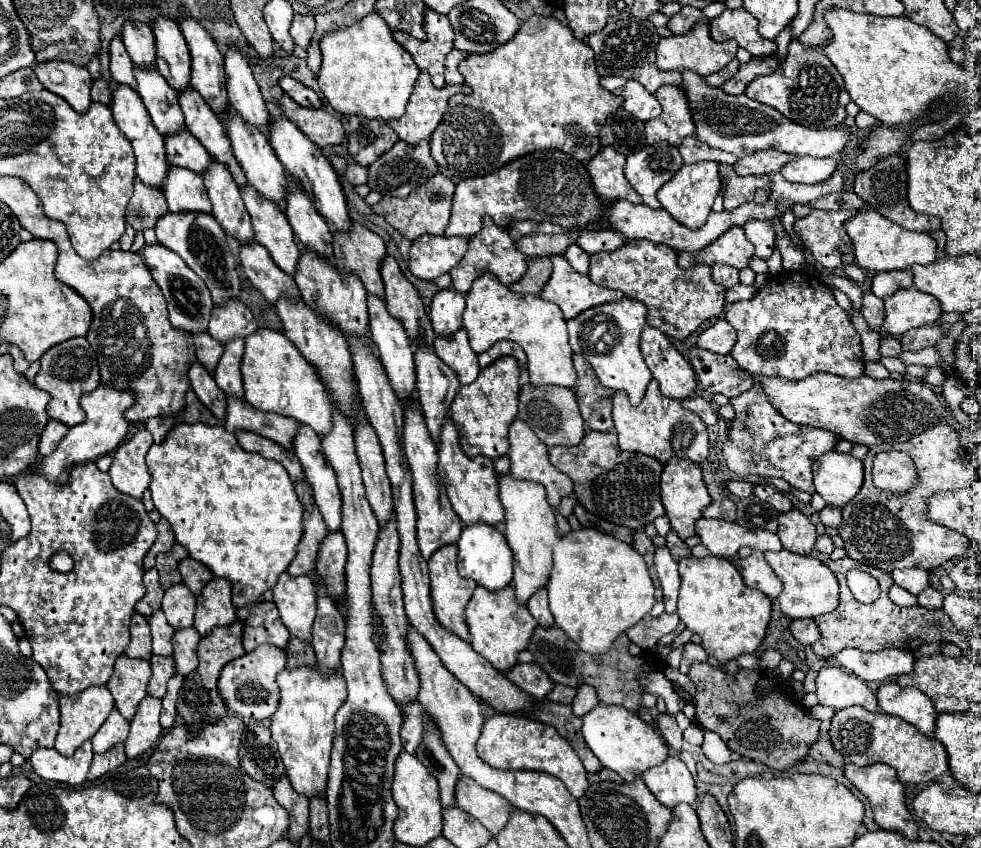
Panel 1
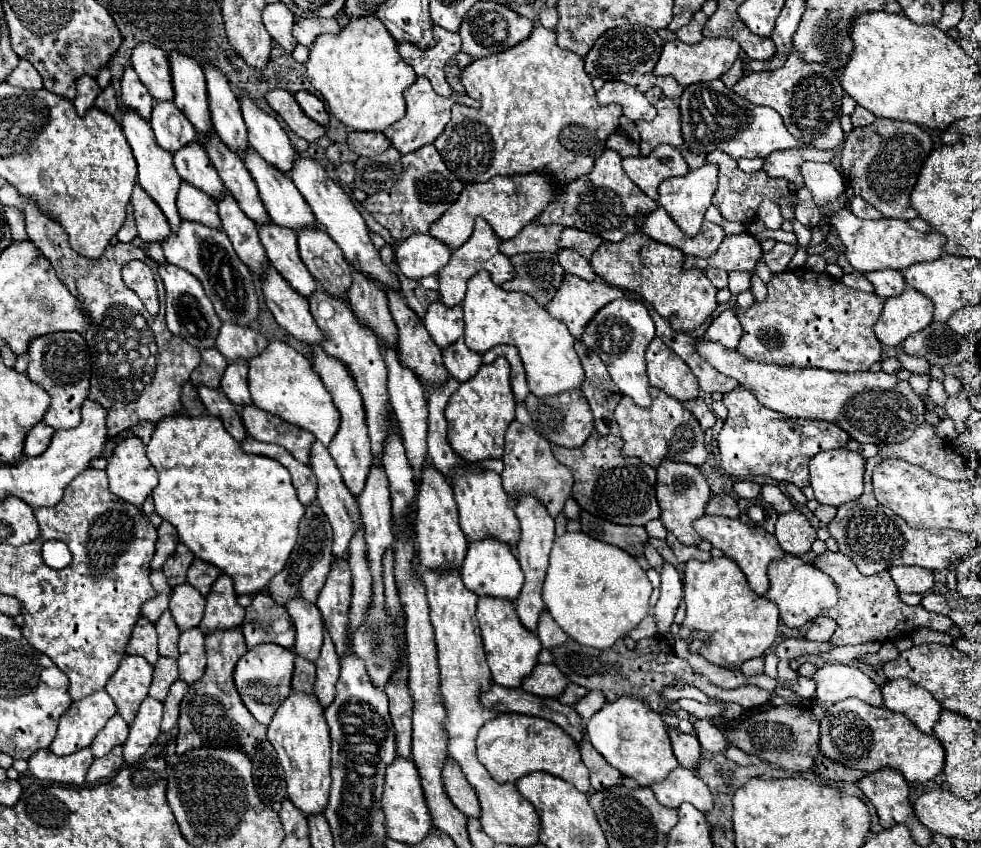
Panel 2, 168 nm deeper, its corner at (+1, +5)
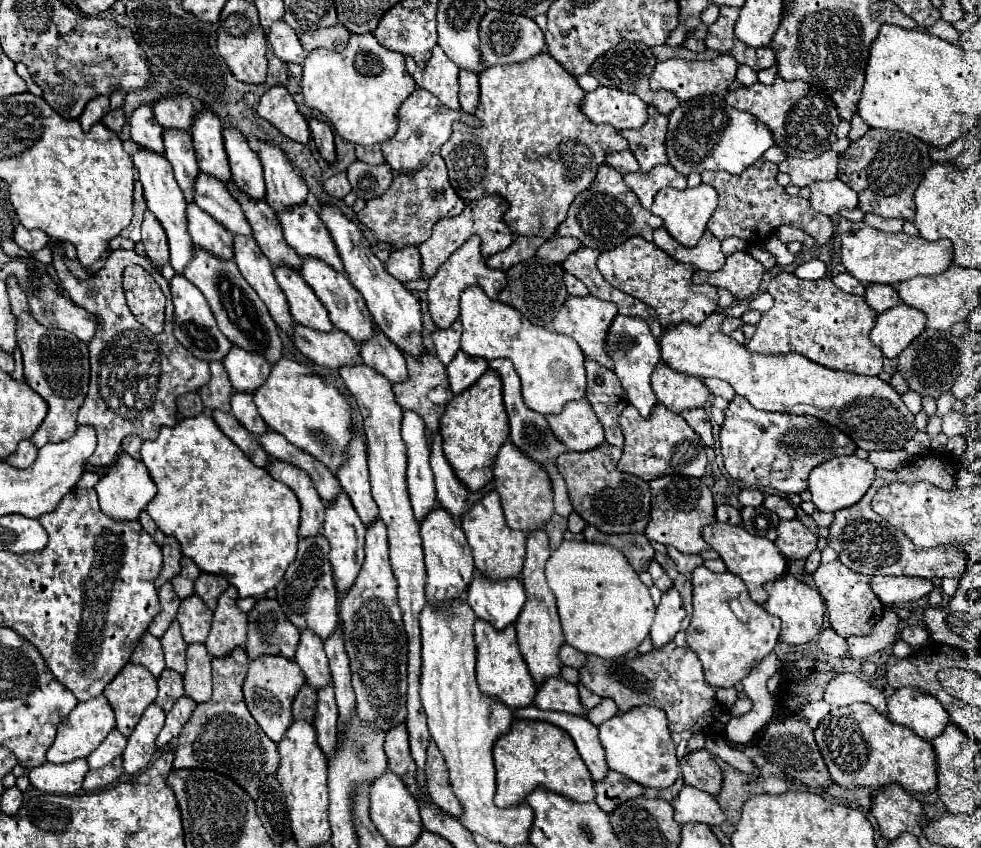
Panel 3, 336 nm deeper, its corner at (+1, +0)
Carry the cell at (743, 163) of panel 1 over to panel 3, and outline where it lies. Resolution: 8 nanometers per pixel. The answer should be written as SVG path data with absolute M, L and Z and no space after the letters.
M827 150L815 160L787 158L779 164L779 170L789 174L791 184L803 188L815 180L835 180L837 178L837 154Z

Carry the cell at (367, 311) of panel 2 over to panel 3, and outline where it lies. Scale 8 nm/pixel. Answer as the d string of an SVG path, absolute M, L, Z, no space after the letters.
M377 332L369 342L361 344L361 358L363 364L383 374L391 384L407 380L407 366L401 350L381 332Z

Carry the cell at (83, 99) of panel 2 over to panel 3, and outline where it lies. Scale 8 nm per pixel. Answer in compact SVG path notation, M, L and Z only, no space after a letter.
M99 96L99 98L91 100L79 118L83 132L87 132L95 122L99 122L107 112L109 112L109 96Z

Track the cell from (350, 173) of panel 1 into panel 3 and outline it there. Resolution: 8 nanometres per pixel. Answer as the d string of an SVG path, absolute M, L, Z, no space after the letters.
M341 172L341 174L335 174L335 176L327 178L327 180L323 182L323 190L325 190L329 196L333 196L333 198L343 200L343 198L351 192L351 186L349 186L349 180L347 180L347 174Z

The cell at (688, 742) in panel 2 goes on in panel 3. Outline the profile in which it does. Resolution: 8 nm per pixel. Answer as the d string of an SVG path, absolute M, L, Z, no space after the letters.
M697 750L687 754L681 760L681 770L683 770L683 780L689 786L709 792L711 796L717 796L721 792L723 772L717 766L717 762L711 760L707 750Z

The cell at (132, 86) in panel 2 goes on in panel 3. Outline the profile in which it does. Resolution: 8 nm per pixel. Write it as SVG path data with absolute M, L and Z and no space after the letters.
M139 106L129 116L129 126L131 126L131 140L137 146L163 154L163 128L157 124L151 108Z

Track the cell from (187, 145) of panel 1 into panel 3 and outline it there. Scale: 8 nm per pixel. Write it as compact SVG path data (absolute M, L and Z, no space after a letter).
M203 172L195 182L195 204L213 216L213 220L223 224L231 234L251 236L251 224L247 222L241 204L233 200L229 190L219 180L205 176Z

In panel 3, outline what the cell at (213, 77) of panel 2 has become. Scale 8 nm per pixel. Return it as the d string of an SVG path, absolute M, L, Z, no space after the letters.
M225 130L225 150L233 172L233 182L239 192L251 196L251 200L265 200L265 180L259 156L249 148L247 140L237 130Z

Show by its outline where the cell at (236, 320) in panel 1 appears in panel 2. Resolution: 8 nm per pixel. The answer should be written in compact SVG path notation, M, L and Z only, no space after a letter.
M223 323L215 347L229 363L233 363L237 359L251 359L253 355L259 355L267 347L267 339L251 327Z

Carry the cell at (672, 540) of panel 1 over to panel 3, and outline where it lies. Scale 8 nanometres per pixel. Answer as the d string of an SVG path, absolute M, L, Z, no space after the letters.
M667 548L667 554L671 556L671 560L677 564L677 570L681 574L691 574L697 566L703 566L703 558L699 554L681 554L675 548Z

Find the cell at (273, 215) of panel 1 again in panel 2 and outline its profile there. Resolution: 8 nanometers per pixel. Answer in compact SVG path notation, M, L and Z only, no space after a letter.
M269 221L263 223L263 227L259 227L259 239L265 247L271 265L287 279L291 287L295 287L297 293L309 297L313 291L317 291L315 279L311 277L311 273L299 257L297 235L293 229L279 227L277 223Z

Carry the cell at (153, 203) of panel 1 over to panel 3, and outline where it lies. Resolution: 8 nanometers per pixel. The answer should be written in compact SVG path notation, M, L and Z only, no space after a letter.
M145 212L141 230L143 230L141 242L145 244L145 254L151 260L151 264L155 264L155 268L159 270L161 266L165 266L169 262L167 234L163 232L163 226L159 224L159 220L155 220L155 216L151 216L151 212Z

